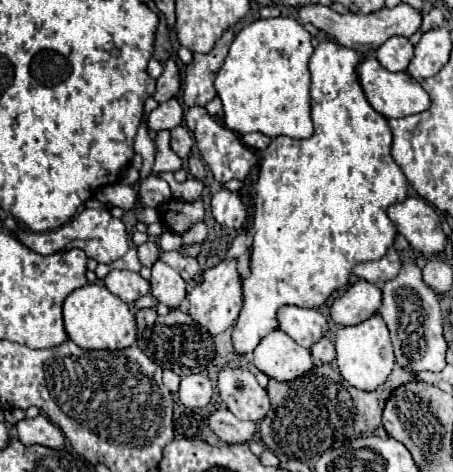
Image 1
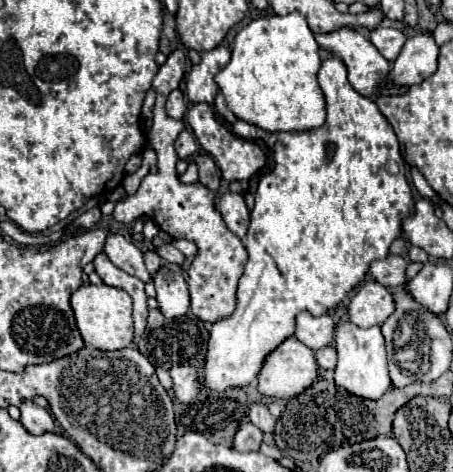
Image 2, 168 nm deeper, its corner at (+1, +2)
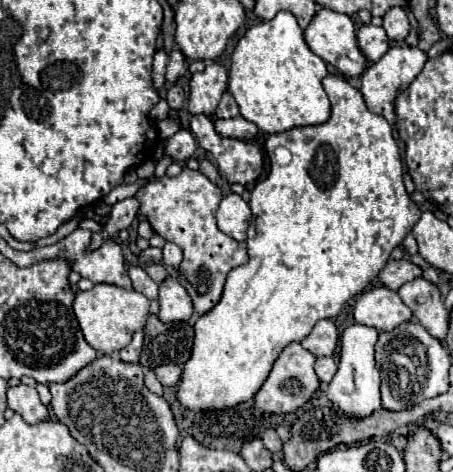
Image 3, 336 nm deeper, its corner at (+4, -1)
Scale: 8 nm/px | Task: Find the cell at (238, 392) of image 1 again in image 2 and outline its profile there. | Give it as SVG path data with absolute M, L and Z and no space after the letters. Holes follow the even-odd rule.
M250 401L246 407L248 407L248 419L250 419L260 431L264 431L264 433L272 433L272 431L274 431L276 419L270 415L270 411L268 411L268 407L266 407L264 403L260 403L260 401Z

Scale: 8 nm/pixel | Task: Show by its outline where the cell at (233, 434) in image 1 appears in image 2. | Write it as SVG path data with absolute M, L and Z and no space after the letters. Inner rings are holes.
M248 421L238 425L236 437L234 437L234 449L238 449L238 451L258 451L260 443L262 443L262 431L256 425L252 425Z

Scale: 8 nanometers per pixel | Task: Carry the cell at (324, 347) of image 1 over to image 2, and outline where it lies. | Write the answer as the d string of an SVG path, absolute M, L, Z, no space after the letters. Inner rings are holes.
M332 345L316 351L316 361L320 369L334 369L336 367L336 349Z

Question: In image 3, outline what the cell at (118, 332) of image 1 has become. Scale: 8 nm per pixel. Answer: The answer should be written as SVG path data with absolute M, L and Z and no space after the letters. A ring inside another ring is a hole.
M95 284L87 292L75 294L75 316L81 326L85 340L101 354L111 354L115 350L125 348L137 330L143 330L149 316L150 300L147 296L125 290L115 284Z

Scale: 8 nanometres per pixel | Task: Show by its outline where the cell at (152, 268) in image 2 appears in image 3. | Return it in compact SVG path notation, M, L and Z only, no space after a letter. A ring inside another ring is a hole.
M157 262L157 264L147 264L147 266L145 266L145 272L147 272L157 284L161 284L161 282L169 276L169 272L165 270L165 266L163 266L161 262Z

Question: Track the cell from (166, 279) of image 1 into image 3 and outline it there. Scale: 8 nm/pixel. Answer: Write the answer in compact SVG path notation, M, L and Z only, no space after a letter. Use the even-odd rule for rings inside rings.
M173 278L159 284L159 306L161 322L189 322L193 316L193 304L187 290Z

